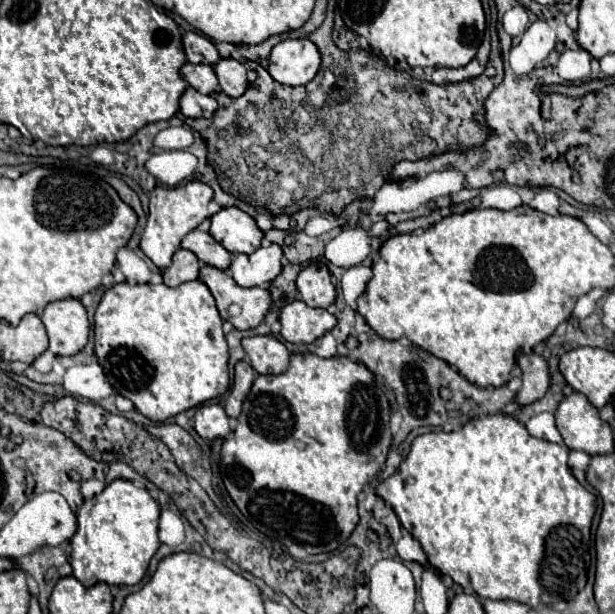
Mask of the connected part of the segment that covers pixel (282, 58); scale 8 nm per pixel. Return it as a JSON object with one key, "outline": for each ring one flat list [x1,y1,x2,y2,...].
{"outline":[[285,39,271,49,269,75,281,85,307,85,319,71,321,57,309,39]]}

